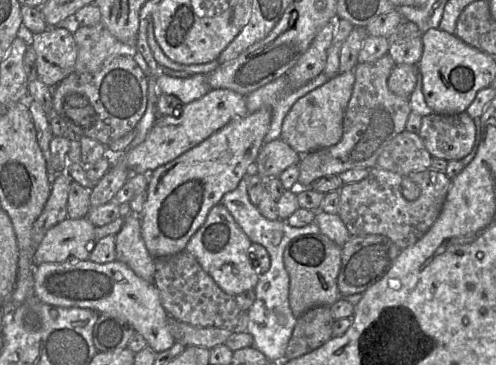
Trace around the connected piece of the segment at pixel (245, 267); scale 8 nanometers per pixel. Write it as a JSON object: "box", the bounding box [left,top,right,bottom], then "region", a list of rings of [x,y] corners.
{"box":[185,204,259,297],"region":[[[218,204],[209,211],[204,224],[190,238],[185,251],[197,259],[203,270],[224,292],[235,297],[245,291],[255,289],[259,280],[259,274],[254,270],[249,258],[251,245],[251,240],[227,208]]]}

